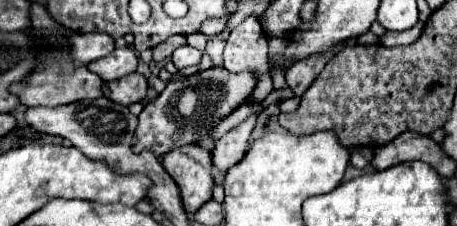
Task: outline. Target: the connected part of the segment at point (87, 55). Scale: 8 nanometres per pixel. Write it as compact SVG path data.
M91 32L91 34L75 34L71 38L71 52L75 56L75 62L89 64L97 58L107 56L115 50L115 40L109 38L109 34Z

